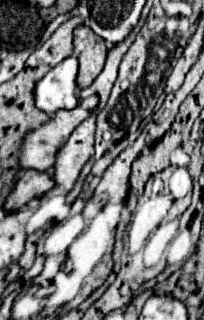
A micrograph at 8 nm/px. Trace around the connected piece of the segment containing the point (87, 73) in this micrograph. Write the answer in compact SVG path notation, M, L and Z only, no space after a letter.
M79 25L75 29L73 45L75 45L75 57L79 59L77 85L79 89L85 89L103 71L103 65L107 59L107 47L105 47L105 41L99 35L91 33L91 29L85 25Z

